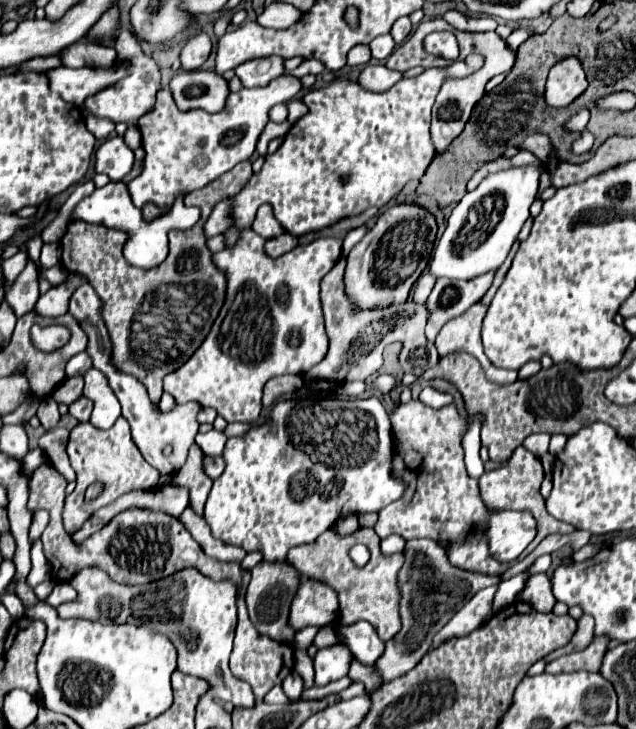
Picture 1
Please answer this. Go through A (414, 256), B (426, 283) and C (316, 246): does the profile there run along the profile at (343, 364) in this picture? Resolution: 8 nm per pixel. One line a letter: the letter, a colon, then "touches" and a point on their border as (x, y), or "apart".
A: touches (350, 300)
B: touches (416, 303)
C: touches (323, 317)

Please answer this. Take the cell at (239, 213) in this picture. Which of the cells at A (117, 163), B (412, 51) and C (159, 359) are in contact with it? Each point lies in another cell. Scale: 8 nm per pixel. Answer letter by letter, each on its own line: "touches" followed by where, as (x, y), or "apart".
A: apart
B: touches (435, 66)
C: touches (241, 187)

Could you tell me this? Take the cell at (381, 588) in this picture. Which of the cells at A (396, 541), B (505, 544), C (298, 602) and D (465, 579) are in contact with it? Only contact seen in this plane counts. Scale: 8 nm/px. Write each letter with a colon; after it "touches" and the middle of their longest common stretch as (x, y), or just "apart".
A: touches (386, 554)
B: touches (377, 533)
C: touches (331, 586)
D: touches (398, 598)

